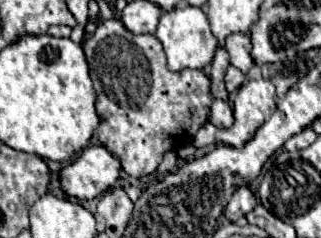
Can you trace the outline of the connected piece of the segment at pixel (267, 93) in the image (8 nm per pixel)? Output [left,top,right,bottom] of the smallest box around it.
[193,78,277,148]

